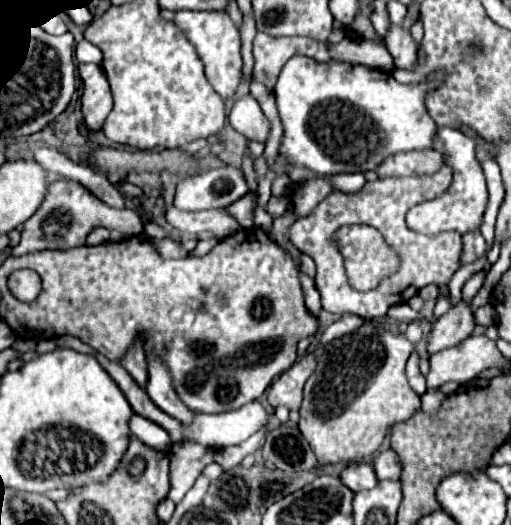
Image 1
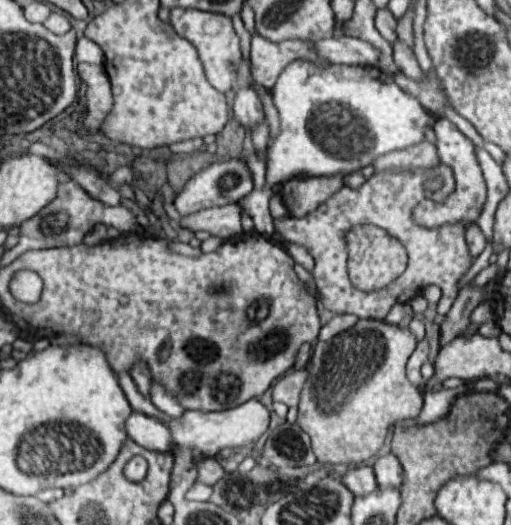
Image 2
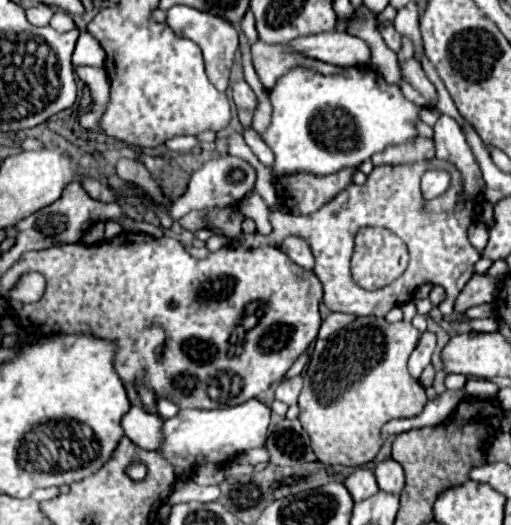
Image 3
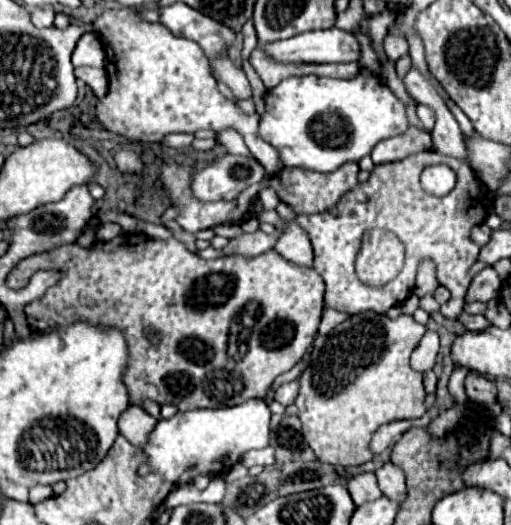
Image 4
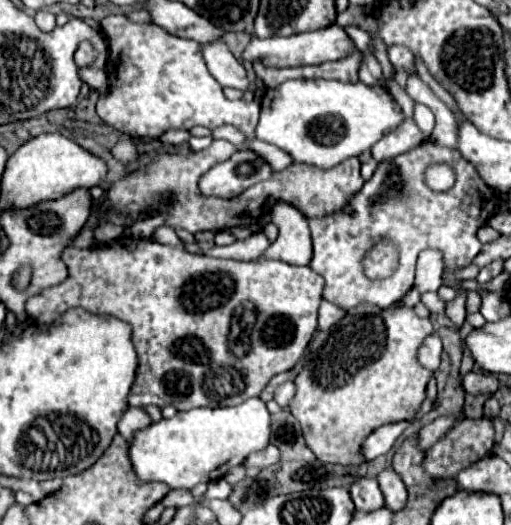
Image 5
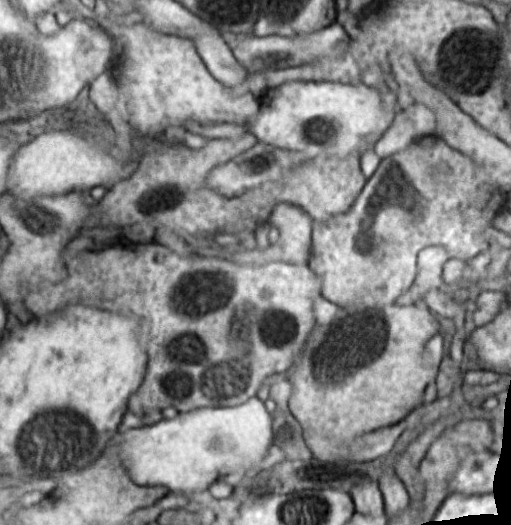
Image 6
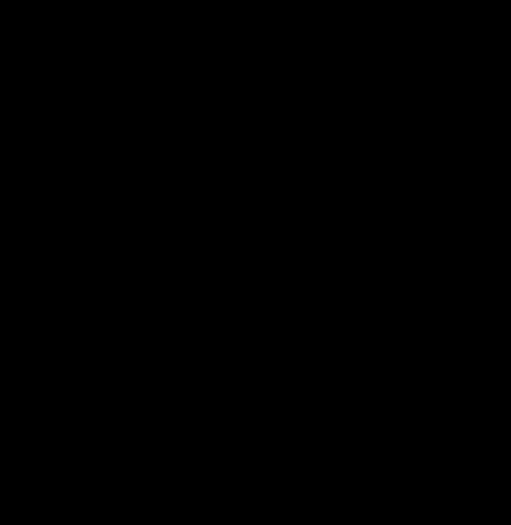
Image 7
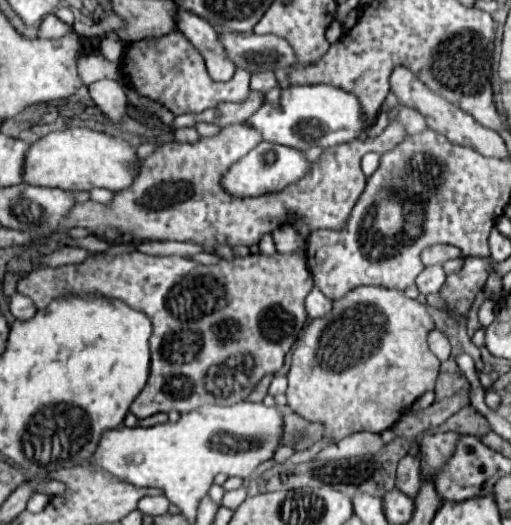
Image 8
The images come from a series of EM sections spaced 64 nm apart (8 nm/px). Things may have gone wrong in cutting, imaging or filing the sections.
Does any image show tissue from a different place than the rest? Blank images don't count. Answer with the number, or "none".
none

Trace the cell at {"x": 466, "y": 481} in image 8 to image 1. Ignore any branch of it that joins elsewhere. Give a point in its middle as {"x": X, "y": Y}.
{"x": 509, "y": 477}

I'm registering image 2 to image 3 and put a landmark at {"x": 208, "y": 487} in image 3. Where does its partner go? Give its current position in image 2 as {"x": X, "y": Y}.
{"x": 208, "y": 487}

